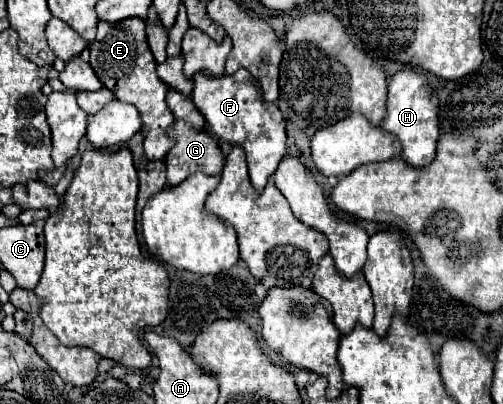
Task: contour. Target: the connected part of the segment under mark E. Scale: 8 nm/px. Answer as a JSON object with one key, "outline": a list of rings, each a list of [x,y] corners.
{"outline":[[[131,16],[129,20],[121,20],[121,24],[105,24],[101,20],[97,28],[97,38],[89,46],[89,52],[91,52],[91,66],[97,78],[103,82],[103,86],[109,88],[117,100],[137,106],[141,120],[145,124],[147,158],[163,160],[169,148],[173,146],[173,138],[169,138],[167,128],[173,124],[175,118],[165,102],[165,94],[169,86],[165,86],[165,82],[155,72],[157,62],[153,60],[153,54],[149,52],[145,22],[137,16]]]}

